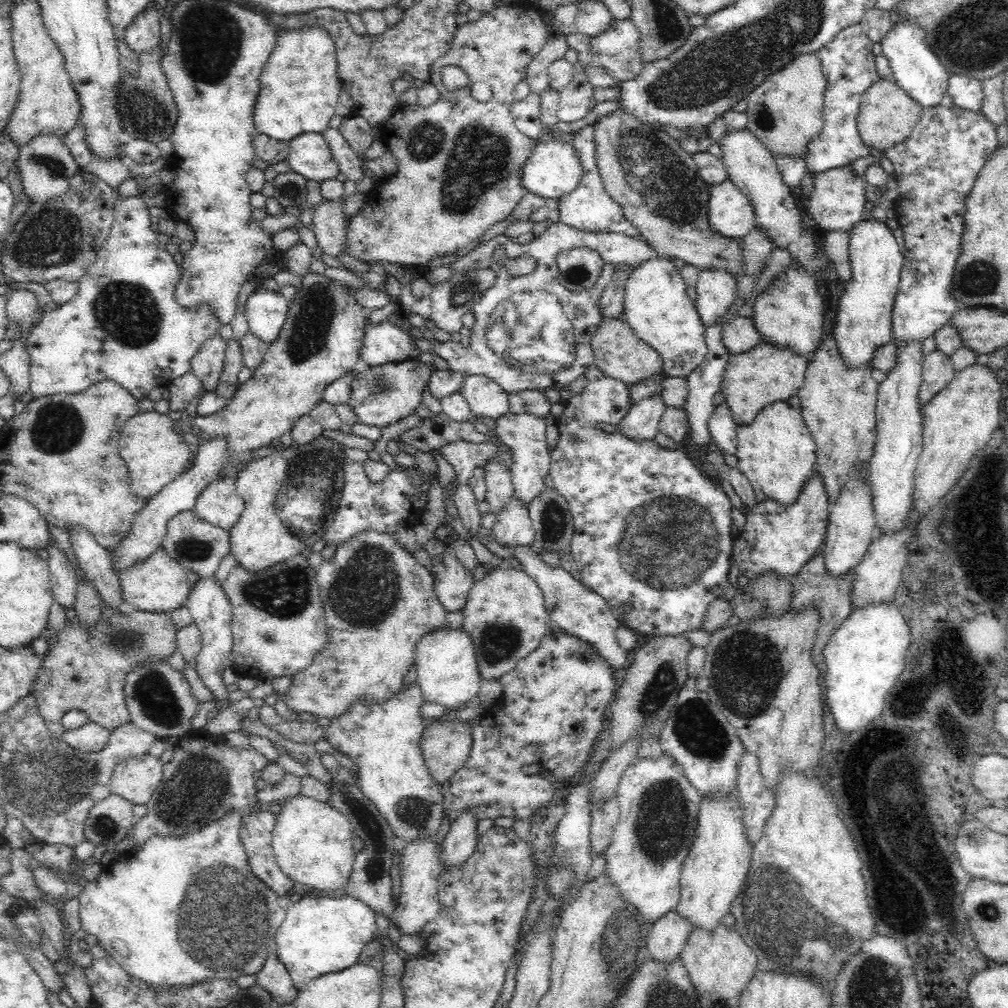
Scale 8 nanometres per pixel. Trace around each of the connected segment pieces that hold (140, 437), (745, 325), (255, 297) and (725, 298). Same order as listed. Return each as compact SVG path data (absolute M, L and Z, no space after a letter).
M158 412L138 414L125 422L119 438L119 455L128 467L131 493L149 499L191 468L195 448L189 438L174 430L174 421Z
M736 316L722 327L722 345L730 357L733 354L748 354L762 343L761 336L750 318Z
M256 287L250 290L244 314L246 330L258 340L272 345L279 338L287 319L289 301L280 293Z
M710 268L699 271L693 303L705 329L718 324L724 314L730 312L732 302L736 302L736 284L736 279L726 270Z

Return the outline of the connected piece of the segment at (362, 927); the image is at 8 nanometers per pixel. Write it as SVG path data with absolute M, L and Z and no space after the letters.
M309 894L285 910L285 919L276 931L276 959L288 971L292 984L302 990L312 979L346 970L358 963L367 942L374 940L376 927L371 907L346 896L344 899L310 897Z

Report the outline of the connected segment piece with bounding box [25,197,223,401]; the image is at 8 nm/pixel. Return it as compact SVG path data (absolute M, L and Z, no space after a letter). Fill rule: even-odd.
M136 197L118 200L114 204L114 226L96 260L80 278L76 296L70 302L40 314L25 344L30 358L29 391L32 397L76 395L97 383L112 381L126 388L136 401L142 401L148 397L150 390L167 389L174 380L191 372L192 358L208 340L219 334L223 324L215 316L212 304L200 302L183 307L175 301L173 294L181 273L176 267L174 256L156 240L157 234L150 227L151 216L146 214L145 207L144 198ZM118 250L124 250L120 264Z

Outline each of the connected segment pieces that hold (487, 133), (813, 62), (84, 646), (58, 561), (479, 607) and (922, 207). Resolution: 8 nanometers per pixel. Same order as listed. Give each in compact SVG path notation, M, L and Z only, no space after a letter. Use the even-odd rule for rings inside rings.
M496 8L494 12L488 12L482 15L477 21L468 21L463 25L460 25L454 33L450 48L445 55L442 55L436 62L432 63L430 68L430 78L432 83L439 90L442 95L442 99L431 104L428 108L417 104L406 105L402 110L398 109L387 121L386 124L380 129L380 139L385 143L388 150L394 155L397 162L397 169L394 173L388 174L380 182L380 188L373 190L366 195L366 206L359 210L354 217L350 217L350 224L346 223L346 244L348 244L348 254L358 258L365 263L377 263L378 261L392 262L392 264L401 264L402 267L417 268L424 264L428 264L432 259L442 257L444 254L452 254L460 248L464 248L472 240L481 237L486 230L492 224L496 224L497 221L506 218L512 214L514 208L520 202L523 194L526 192L525 188L521 185L521 170L523 164L528 160L528 157L532 154L534 148L537 146L536 140L528 138L524 134L521 134L516 126L513 124L512 118L512 104L514 103L513 92L518 82L527 78L526 68L530 61L548 42L548 28L542 24L542 19L534 10L528 10L526 16L522 16L522 8ZM445 66L459 66L468 77L466 86L459 88L458 90L450 90L444 85L442 81L442 68ZM474 82L486 82L492 89L492 98L487 102L480 102L474 99L470 95L470 86Z
M800 54L782 70L770 74L749 95L747 130L776 156L806 158L808 142L823 130L823 108L827 82L818 54Z
M136 611L132 612L132 616L114 616L112 618L112 622L110 624L104 624L103 620L100 620L102 624L96 624L96 626L92 627L84 627L82 624L80 624L79 620L75 620L73 624L66 623L66 628L64 628L64 632L60 634L60 642L58 644L54 644L54 646L50 647L48 649L48 654L43 659L43 664L38 670L38 674L36 676L36 684L32 686L34 688L32 690L32 696L33 692L36 691L36 704L38 705L38 709L40 709L40 715L44 717L45 725L47 726L48 734L51 734L52 738L58 738L60 739L62 734L66 731L61 723L61 718L63 717L63 714L67 712L67 710L70 709L78 709L84 712L86 716L88 717L89 722L95 722L96 724L99 724L100 726L103 726L106 730L114 730L116 727L122 726L123 724L126 724L129 722L129 714L127 711L127 707L125 706L124 702L124 695L123 695L123 686L125 683L125 678L127 677L127 674L130 672L130 670L134 669L136 665L138 665L138 662L142 660L150 659L156 659L158 660L168 660L168 657L174 650L177 649L177 642L176 642L176 627L172 623L172 619L170 619L170 616L168 613L163 614L152 614L152 612L148 611Z
M53 542L46 546L49 553L49 564L51 574L51 591L53 592L53 602L64 611L73 610L76 604L76 592L78 590L78 580L75 577L75 570L64 556L64 553L54 547Z
M501 565L473 584L462 610L464 620L461 630L468 635L468 638L471 638L472 646L475 647L475 663L481 680L484 678L485 680L499 680L501 676L514 670L521 658L536 650L539 642L545 636L546 625L551 623L548 612L543 606L543 594L539 586L525 571L516 571Z
M932 106L920 113L916 129L908 139L884 152L894 165L898 192L904 192L914 200L914 206L894 206L896 218L903 230L906 248L903 253L899 288L893 300L890 343L894 348L908 347L910 343L922 345L942 326L949 324L949 320L956 312L956 301L951 295L951 276L960 252L965 202L984 163L998 148L996 134L996 128L981 112L962 110L958 106L951 109Z

